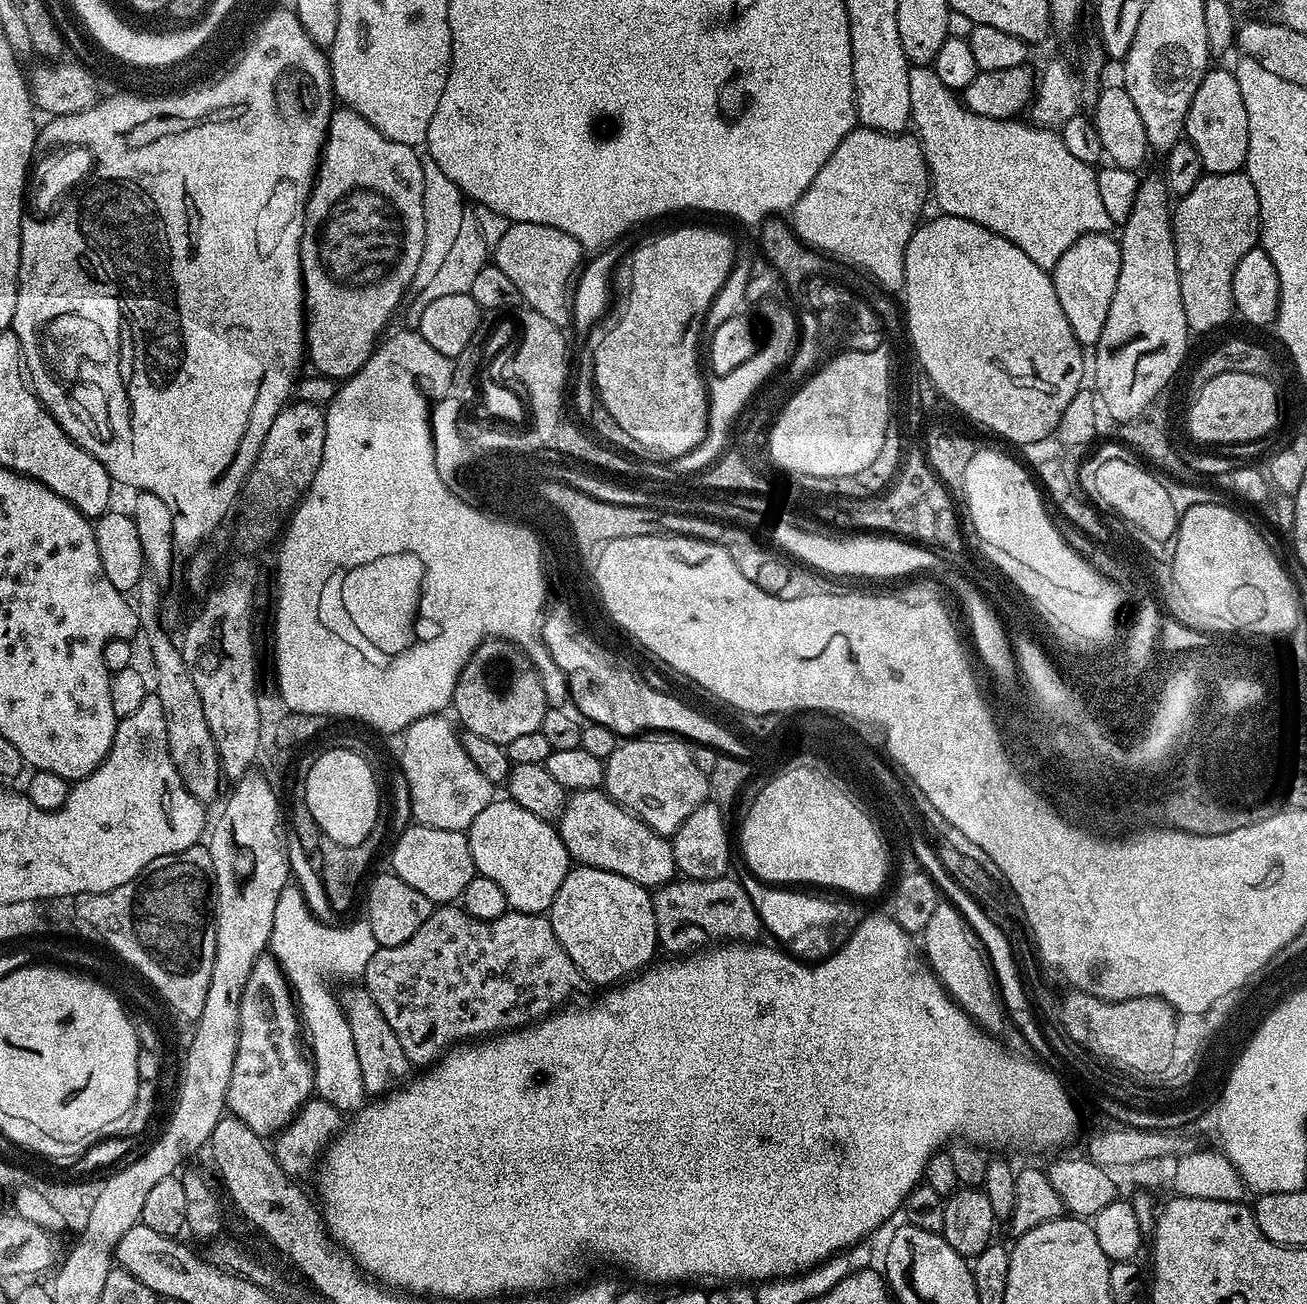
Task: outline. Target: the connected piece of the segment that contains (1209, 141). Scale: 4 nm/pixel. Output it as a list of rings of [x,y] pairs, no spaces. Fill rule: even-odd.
[[[1213,67],[1205,74],[1194,94],[1194,102],[1190,102],[1184,131],[1186,138],[1198,150],[1198,158],[1202,158],[1205,173],[1226,174],[1243,169],[1250,142],[1250,130],[1246,102],[1242,102],[1242,90],[1236,81],[1235,72]]]

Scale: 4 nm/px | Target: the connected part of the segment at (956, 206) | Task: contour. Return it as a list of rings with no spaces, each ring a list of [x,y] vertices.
[[[917,64],[909,67],[911,127],[920,142],[920,149],[928,163],[930,192],[946,216],[966,218],[986,226],[994,234],[1014,242],[1018,250],[1036,263],[1050,270],[1078,242],[1080,236],[1095,232],[1111,233],[1114,225],[1098,194],[1097,169],[1074,158],[1062,142],[1059,131],[1042,128],[1031,122],[1019,124],[1019,119],[995,120],[974,114],[953,89],[942,86],[942,78],[931,66]]]

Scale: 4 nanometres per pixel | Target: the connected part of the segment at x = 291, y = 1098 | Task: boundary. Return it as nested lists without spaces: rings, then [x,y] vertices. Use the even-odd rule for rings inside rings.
[[[265,954],[254,962],[250,978],[246,978],[246,986],[242,990],[242,1002],[238,1006],[238,1050],[234,1054],[234,1070],[230,1074],[227,1111],[246,1122],[254,1134],[272,1138],[299,1114],[305,1102],[313,1099],[315,1087],[316,1073],[302,1039],[302,1025],[294,993],[279,962],[271,954]]]

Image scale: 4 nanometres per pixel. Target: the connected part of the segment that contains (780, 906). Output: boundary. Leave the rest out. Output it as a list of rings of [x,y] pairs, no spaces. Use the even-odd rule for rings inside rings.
[[[743,862],[735,865],[734,876],[746,890],[754,910],[760,915],[763,931],[767,935],[769,932],[777,940],[773,941],[787,949],[793,957],[805,962],[819,962],[824,957],[831,956],[837,948],[847,942],[852,931],[866,916],[866,912],[863,912],[858,905],[851,904],[856,902],[848,898],[827,900],[824,896],[811,896],[808,893],[811,891],[808,890],[773,886],[761,880],[759,876],[755,876]]]

